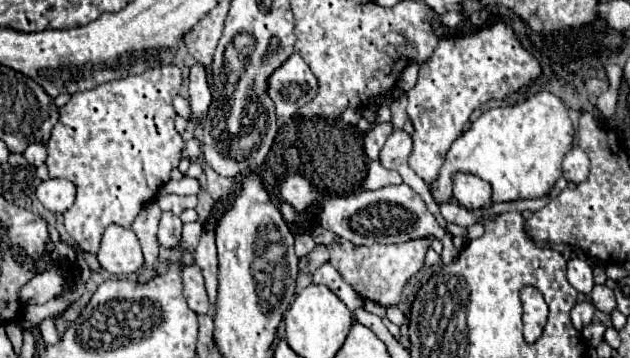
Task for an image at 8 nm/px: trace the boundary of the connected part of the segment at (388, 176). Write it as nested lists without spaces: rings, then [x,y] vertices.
[[[373,161],[369,165],[369,175],[363,183],[363,189],[379,189],[379,187],[385,187],[385,185],[399,185],[403,179],[397,171],[391,171],[391,169],[385,169],[379,165],[379,161]]]

